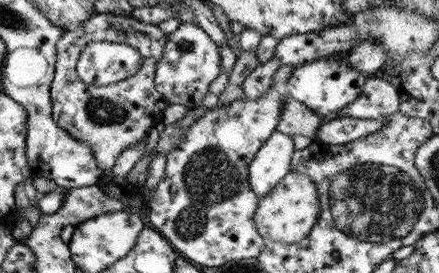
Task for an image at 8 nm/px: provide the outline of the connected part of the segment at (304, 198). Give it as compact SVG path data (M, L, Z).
M288 171L270 192L259 199L253 214L253 222L256 231L263 239L294 243L306 238L318 218L318 212L318 191L310 181L310 177Z

